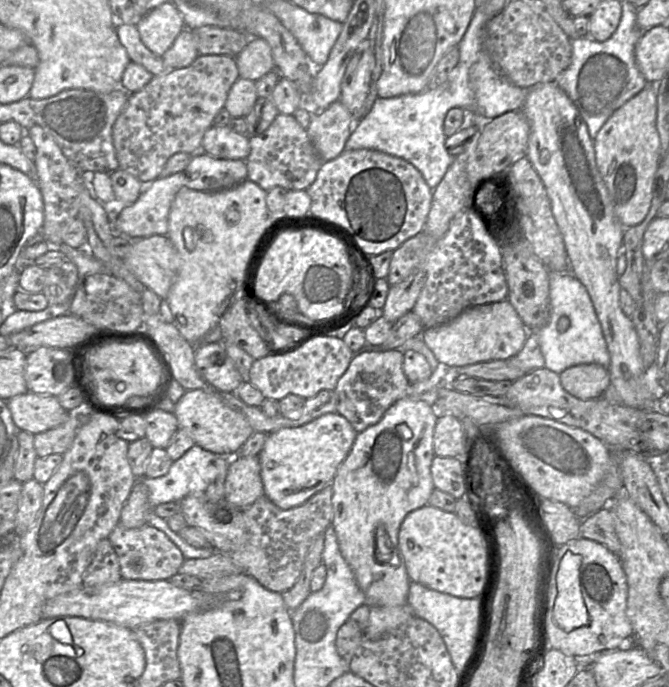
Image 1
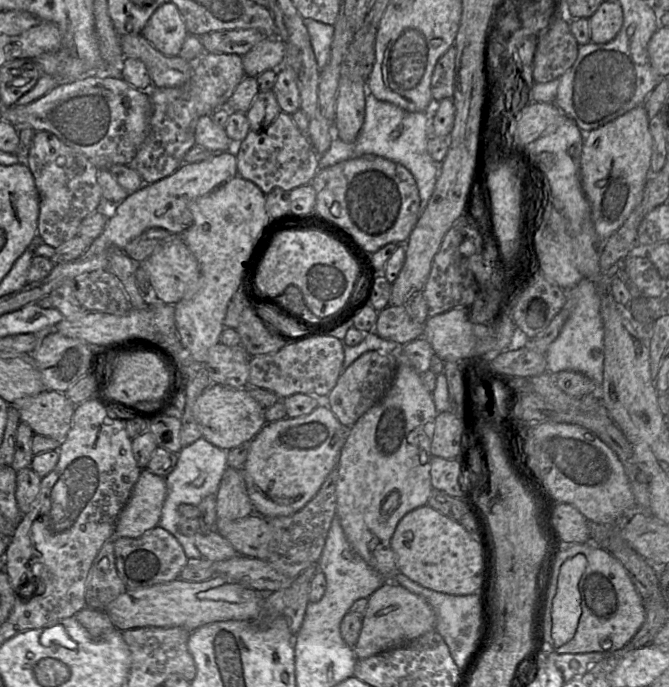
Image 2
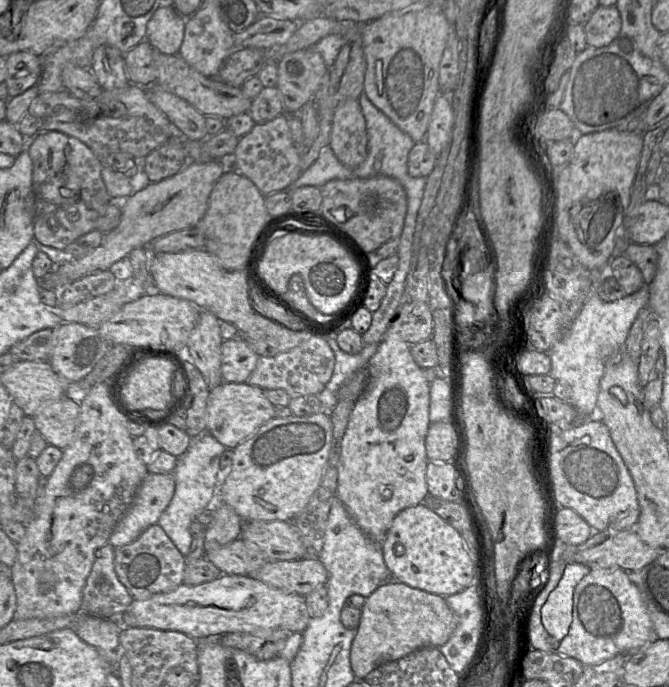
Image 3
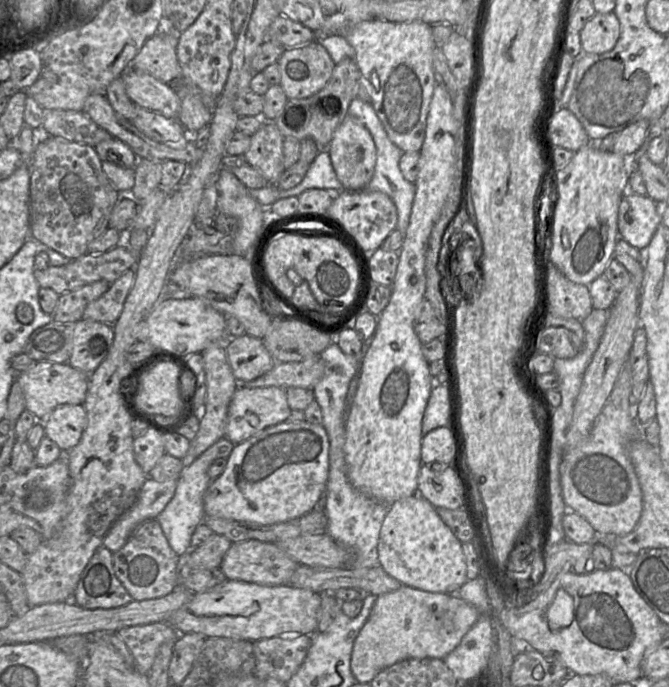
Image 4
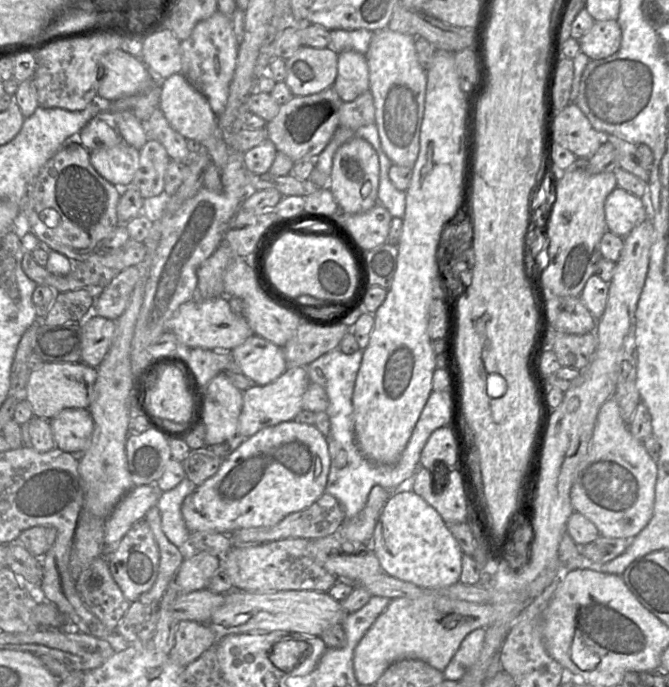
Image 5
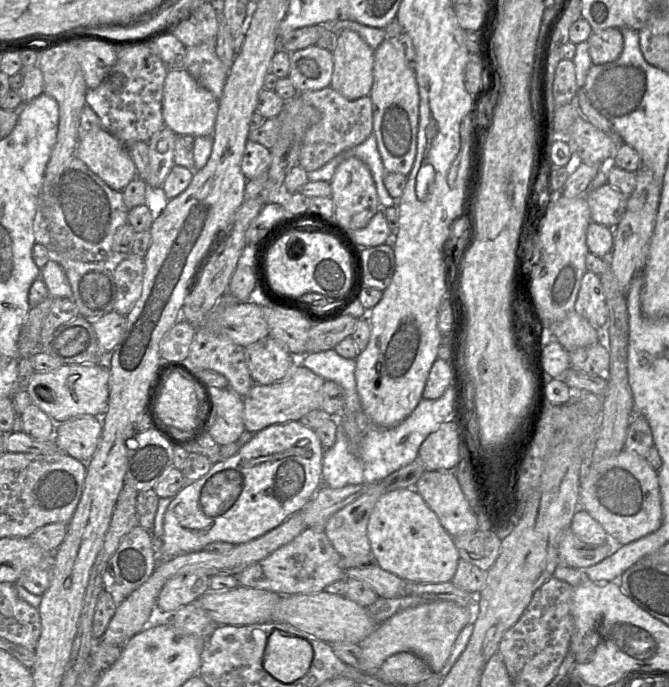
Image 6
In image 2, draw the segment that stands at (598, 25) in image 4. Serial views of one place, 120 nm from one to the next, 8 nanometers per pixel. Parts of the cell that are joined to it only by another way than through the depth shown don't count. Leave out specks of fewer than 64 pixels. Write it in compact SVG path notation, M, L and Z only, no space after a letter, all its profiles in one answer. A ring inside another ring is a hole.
M603 1L589 18L590 41L605 44L613 40L623 25L623 10L618 1Z

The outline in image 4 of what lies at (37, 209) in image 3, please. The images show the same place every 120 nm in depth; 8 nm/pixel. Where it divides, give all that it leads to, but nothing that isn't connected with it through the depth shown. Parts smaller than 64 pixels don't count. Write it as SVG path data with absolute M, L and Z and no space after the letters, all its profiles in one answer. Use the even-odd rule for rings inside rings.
M50 136L39 140L32 155L29 186L30 234L39 242L73 260L87 253L91 241L109 228L109 218L116 203L123 198L102 170L102 161L94 147Z

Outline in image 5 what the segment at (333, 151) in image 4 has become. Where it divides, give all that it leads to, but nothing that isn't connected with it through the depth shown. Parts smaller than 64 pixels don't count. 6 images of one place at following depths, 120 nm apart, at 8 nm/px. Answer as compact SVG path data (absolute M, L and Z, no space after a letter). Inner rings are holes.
M354 137L337 149L333 157L328 188L340 212L361 214L378 204L379 170L378 154L368 141Z

